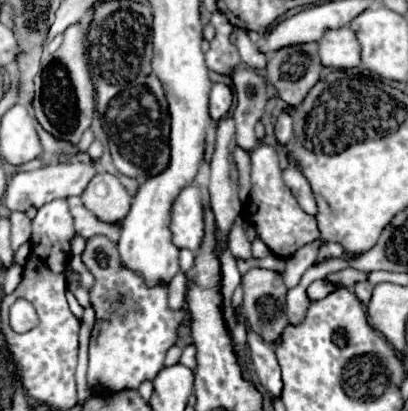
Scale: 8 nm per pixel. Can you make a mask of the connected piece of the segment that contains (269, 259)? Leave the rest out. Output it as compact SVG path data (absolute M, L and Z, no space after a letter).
M268 254L262 260L238 260L238 270L244 274L250 268L268 268L268 270L278 270L278 274L284 274L284 258L278 258L276 254Z

